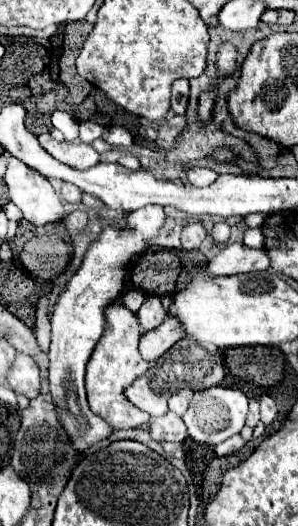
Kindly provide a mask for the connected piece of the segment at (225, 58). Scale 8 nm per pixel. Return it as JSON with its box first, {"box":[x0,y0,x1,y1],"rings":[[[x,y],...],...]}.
{"box":[217,43,237,77],"rings":[[[225,43],[219,53],[217,53],[217,69],[219,69],[219,75],[225,77],[225,75],[231,75],[237,67],[237,51],[231,43]]]}

